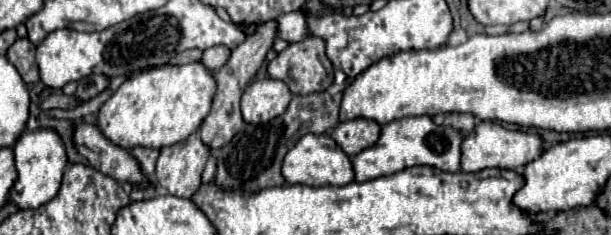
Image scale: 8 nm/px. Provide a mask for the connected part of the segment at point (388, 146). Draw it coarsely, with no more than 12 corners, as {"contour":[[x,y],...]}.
{"contour":[[430,116],[382,126],[352,158],[358,182],[410,166],[460,170],[464,134]]}

